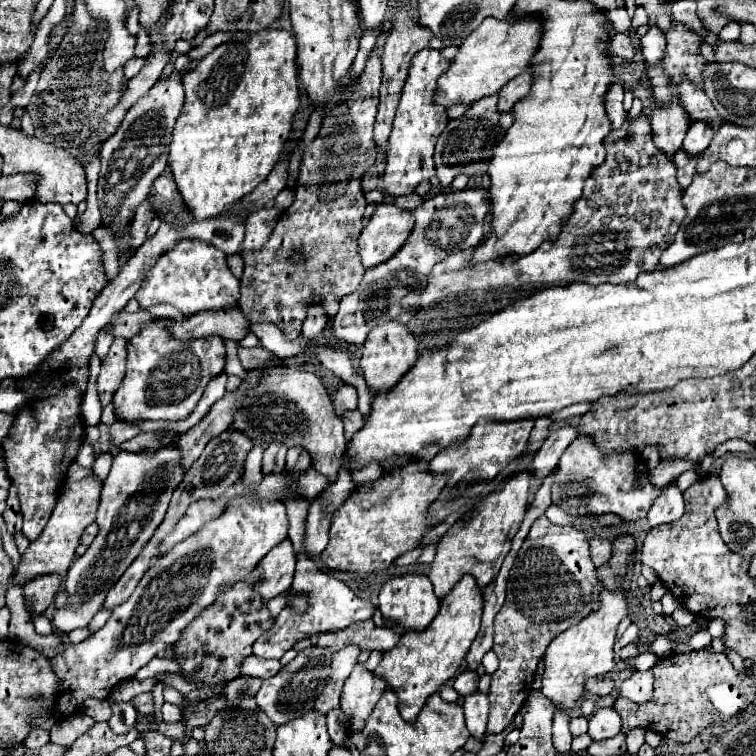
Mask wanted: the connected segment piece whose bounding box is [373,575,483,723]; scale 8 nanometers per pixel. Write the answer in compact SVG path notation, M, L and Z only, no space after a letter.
M465 575L455 585L455 589L441 601L437 619L433 619L433 623L425 631L407 631L399 639L399 643L391 651L387 651L387 655L383 655L381 663L373 673L385 679L385 683L397 693L399 711L407 723L413 723L425 701L433 693L437 693L443 683L457 675L473 639L479 633L481 609L483 591L477 587L471 575Z

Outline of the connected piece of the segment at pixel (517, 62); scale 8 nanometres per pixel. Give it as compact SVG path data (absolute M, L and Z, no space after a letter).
M525 17L521 21L497 21L485 19L471 35L463 39L457 55L451 59L449 69L437 79L433 103L441 107L471 105L483 97L495 95L507 81L523 73L531 65L531 55L539 47L541 23L535 17Z

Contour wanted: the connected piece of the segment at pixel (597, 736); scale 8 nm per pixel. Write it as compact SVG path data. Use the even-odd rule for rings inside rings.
M597 709L589 719L589 735L593 741L615 737L621 731L621 719L613 709Z

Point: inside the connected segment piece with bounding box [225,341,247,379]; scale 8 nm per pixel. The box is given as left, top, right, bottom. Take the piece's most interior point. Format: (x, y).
(234, 366)

